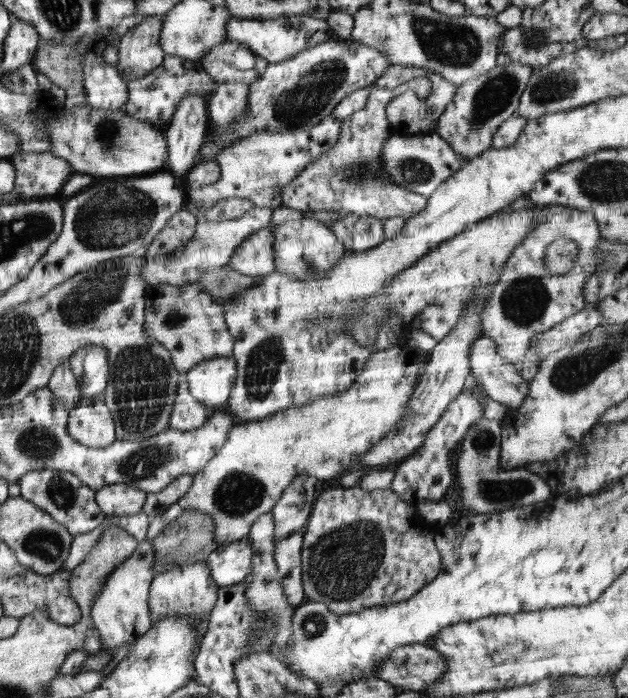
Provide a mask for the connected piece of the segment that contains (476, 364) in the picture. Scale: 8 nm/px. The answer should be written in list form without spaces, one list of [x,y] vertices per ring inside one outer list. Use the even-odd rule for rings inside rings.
[[[485,335],[473,344],[470,382],[482,386],[488,397],[508,409],[520,407],[528,395],[529,384],[522,380],[518,366],[506,362],[498,354],[496,341]]]

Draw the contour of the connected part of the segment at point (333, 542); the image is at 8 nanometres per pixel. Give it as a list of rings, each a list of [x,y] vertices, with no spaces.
[[[356,485],[322,491],[308,517],[303,536],[302,567],[306,601],[324,603],[336,614],[343,615],[414,597],[422,586],[438,576],[442,568],[434,536],[426,530],[426,525],[416,507],[402,502],[402,498],[392,490],[376,488],[368,492]]]

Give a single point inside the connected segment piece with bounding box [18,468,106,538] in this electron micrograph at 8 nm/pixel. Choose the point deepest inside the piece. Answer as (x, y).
(71, 502)

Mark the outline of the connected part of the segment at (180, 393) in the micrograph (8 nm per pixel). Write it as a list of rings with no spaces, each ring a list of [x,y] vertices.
[[[180,373],[179,390],[176,391],[175,406],[172,407],[170,428],[187,432],[200,427],[208,421],[214,413],[213,409],[208,409],[191,394],[187,382],[186,373]]]

